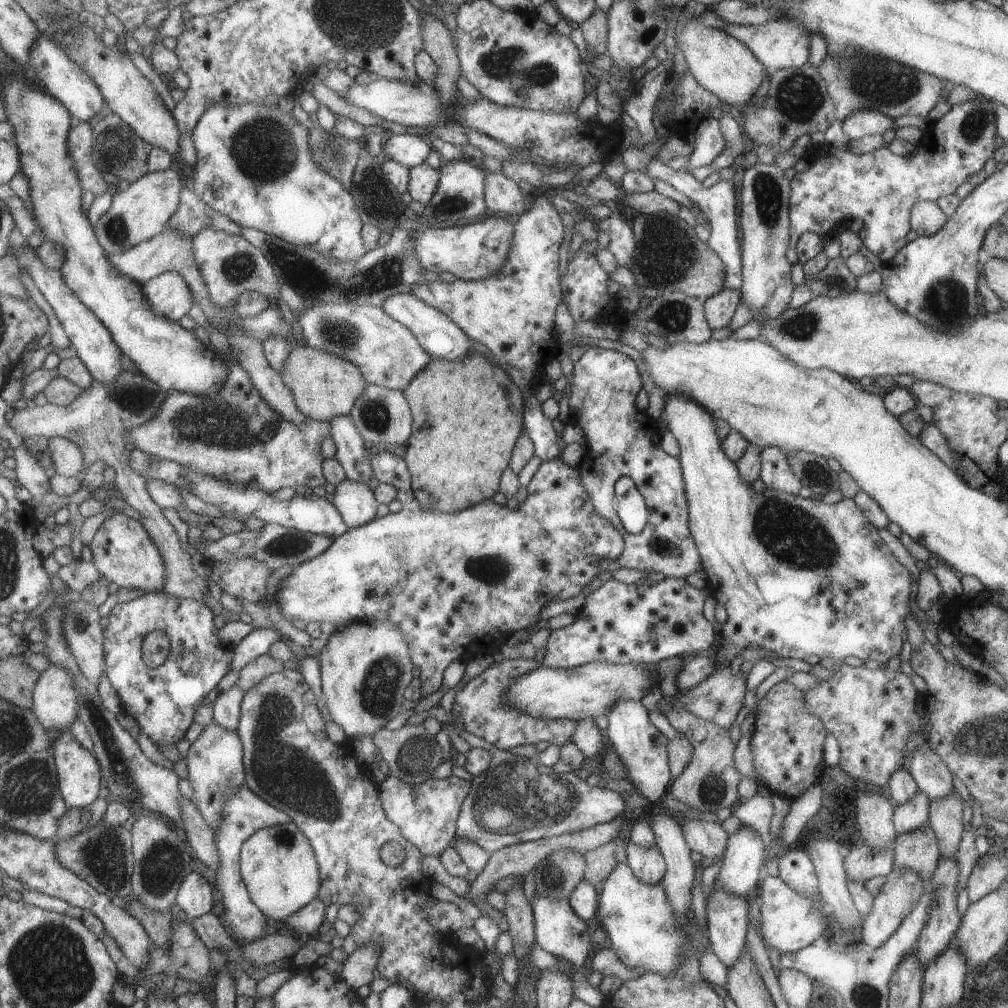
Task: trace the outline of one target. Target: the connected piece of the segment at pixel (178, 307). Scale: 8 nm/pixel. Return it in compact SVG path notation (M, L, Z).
M169 271L144 284L153 310L180 321L193 308L194 294L182 274Z

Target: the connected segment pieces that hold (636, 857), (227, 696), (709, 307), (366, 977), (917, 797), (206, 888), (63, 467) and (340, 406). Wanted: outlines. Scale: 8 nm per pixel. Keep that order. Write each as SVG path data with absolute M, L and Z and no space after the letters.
M631 841L623 845L626 850L627 865L635 878L644 883L656 883L662 880L666 864L656 845L640 847Z
M237 684L226 691L220 691L214 701L214 720L229 730L237 731L242 717L245 693Z
M727 287L721 289L717 294L706 298L702 307L705 320L711 330L727 326L739 302L740 292Z
M371 943L357 947L346 957L338 975L356 991L359 986L369 985L377 959L378 949Z
M917 791L907 802L894 805L892 823L895 832L909 832L928 824L928 796Z
M191 871L181 885L176 905L185 911L189 918L201 918L215 906L215 892L205 876Z
M63 437L49 439L49 451L54 458L59 474L76 477L85 468L85 457L81 447Z
M295 344L282 374L286 387L294 394L295 402L301 414L307 419L322 420L326 423L337 415L347 415L360 392L367 384L363 374L353 362L338 357L336 354L324 353L321 350Z

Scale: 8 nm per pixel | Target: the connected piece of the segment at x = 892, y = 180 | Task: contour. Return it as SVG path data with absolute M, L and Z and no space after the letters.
M975 95L975 99L973 98L969 102L965 104L951 105L949 111L940 119L934 121L930 127L925 130L922 140L920 144L917 146L916 154L911 154L908 158L904 158L903 156L895 155L893 152L889 151L888 146L880 147L871 152L867 152L864 154L854 154L851 149L847 149L846 151L840 151L835 149L835 147L826 144L824 141L821 141L821 148L817 148L817 156L813 158L810 162L806 162L808 164L807 169L802 172L795 173L795 175L789 181L790 191L788 196L788 227L790 239L788 242L788 247L786 250L786 259L789 261L790 265L793 265L797 260L796 255L796 242L798 236L805 231L809 231L823 237L825 235L832 235L834 225L839 225L840 223L846 223L848 220L853 218L859 218L863 225L858 232L858 236L862 241L862 244L871 252L873 256L876 256L881 264L884 262L889 262L890 258L895 256L895 253L902 247L905 246L907 240L905 240L905 234L910 229L910 210L911 207L919 201L934 201L939 197L949 196L954 194L955 188L959 186L961 183L964 183L967 177L970 174L975 174L982 169L984 162L991 157L993 151L1000 144L998 140L998 136L996 134L996 122L995 122L995 113L994 108L992 107L993 102L988 101L985 97L981 95Z

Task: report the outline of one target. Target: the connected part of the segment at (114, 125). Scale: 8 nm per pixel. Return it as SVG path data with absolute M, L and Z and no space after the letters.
M109 113L103 120L93 125L94 137L94 160L97 168L101 171L103 180L108 181L112 187L119 180L130 183L144 177L149 170L149 144L143 140L135 129L123 120L117 113Z

